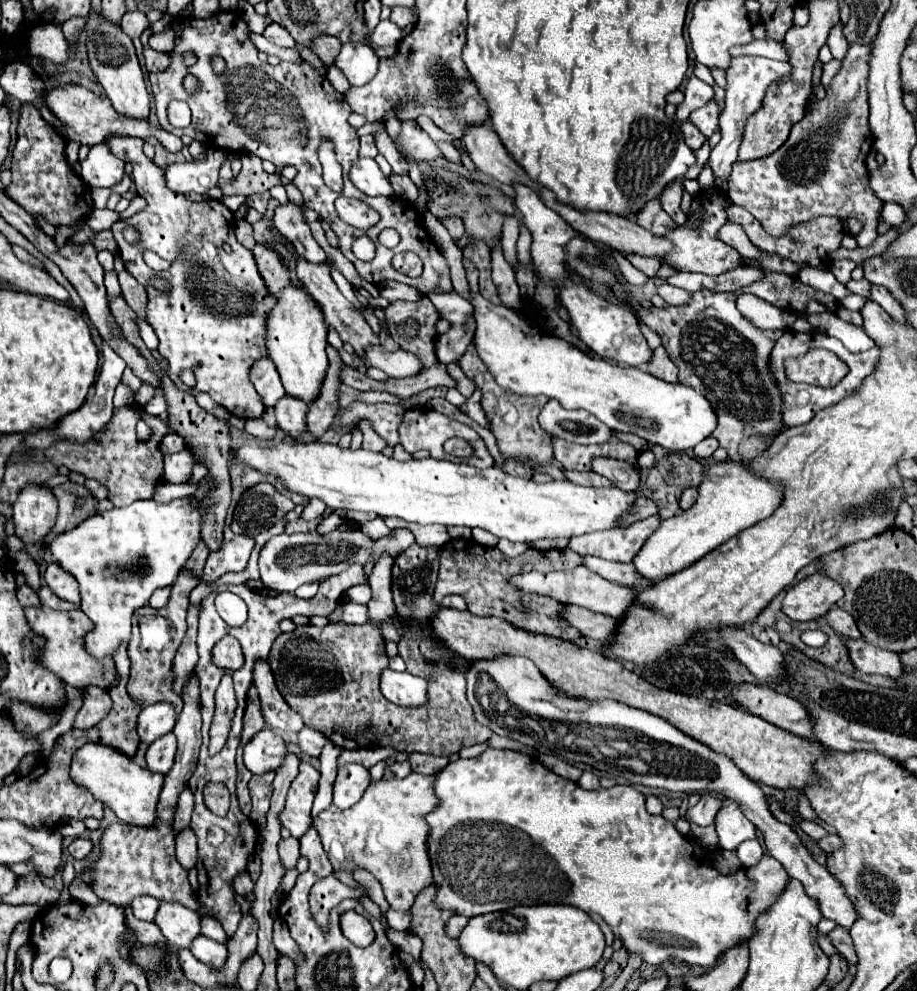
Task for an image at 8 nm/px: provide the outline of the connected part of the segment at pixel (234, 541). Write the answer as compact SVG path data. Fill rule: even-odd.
M225 527L221 547L217 551L209 553L207 565L203 569L203 581L205 583L215 581L217 577L221 577L223 573L229 573L229 571L235 571L235 573L245 571L253 545L255 545L255 541L251 537L235 535L233 531L229 531L229 527Z

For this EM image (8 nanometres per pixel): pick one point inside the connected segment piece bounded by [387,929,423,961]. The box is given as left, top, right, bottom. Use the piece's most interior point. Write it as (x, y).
(405, 941)

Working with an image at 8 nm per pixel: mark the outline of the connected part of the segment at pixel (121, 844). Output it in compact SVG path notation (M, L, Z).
M191 677L191 683L187 683L185 691L185 707L177 719L177 725L173 729L177 737L177 755L175 765L165 775L163 791L159 797L157 807L157 819L153 827L139 827L139 825L127 825L127 823L111 823L107 829L103 829L101 835L101 855L91 863L91 883L89 889L99 897L105 899L121 909L131 905L131 901L139 895L153 895L159 901L179 901L191 911L199 911L197 895L191 891L188 880L188 871L175 859L175 833L171 829L173 817L177 811L177 799L179 793L187 787L187 779L195 771L195 759L199 755L201 739L201 713L199 713L199 687L195 683L195 677Z

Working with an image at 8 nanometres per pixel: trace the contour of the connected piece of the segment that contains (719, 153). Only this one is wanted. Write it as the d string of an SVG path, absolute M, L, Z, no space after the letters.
M735 57L731 67L727 69L727 107L725 111L719 115L719 129L721 129L721 141L717 143L717 147L711 149L711 157L709 157L709 163L711 163L711 169L713 173L719 177L715 179L715 187L719 189L727 189L727 177L731 173L731 165L737 161L737 151L739 151L739 145L741 145L741 139L743 139L743 129L745 129L745 121L761 107L761 101L765 97L765 91L767 87L781 79L783 75L789 75L793 71L791 63L787 61L775 61L775 59L767 59L767 57Z

